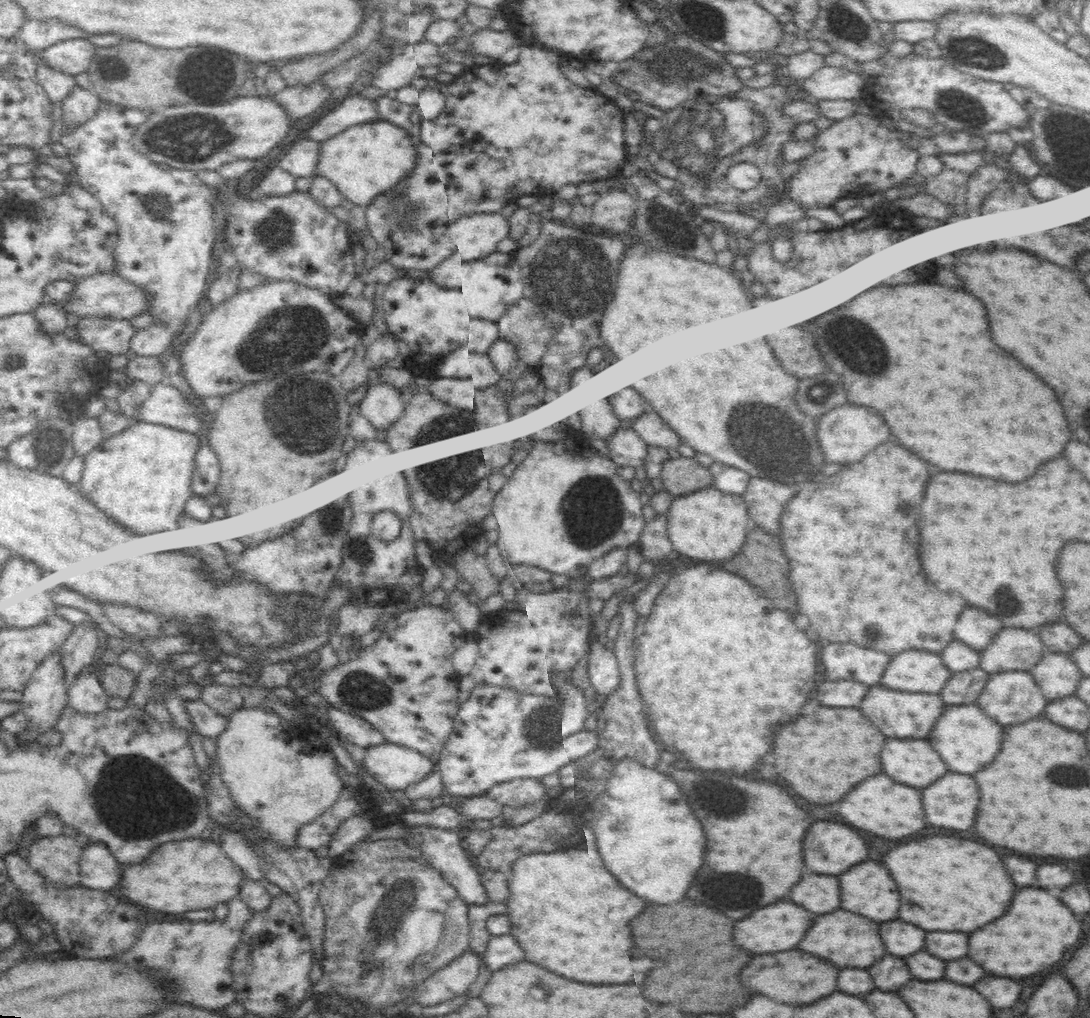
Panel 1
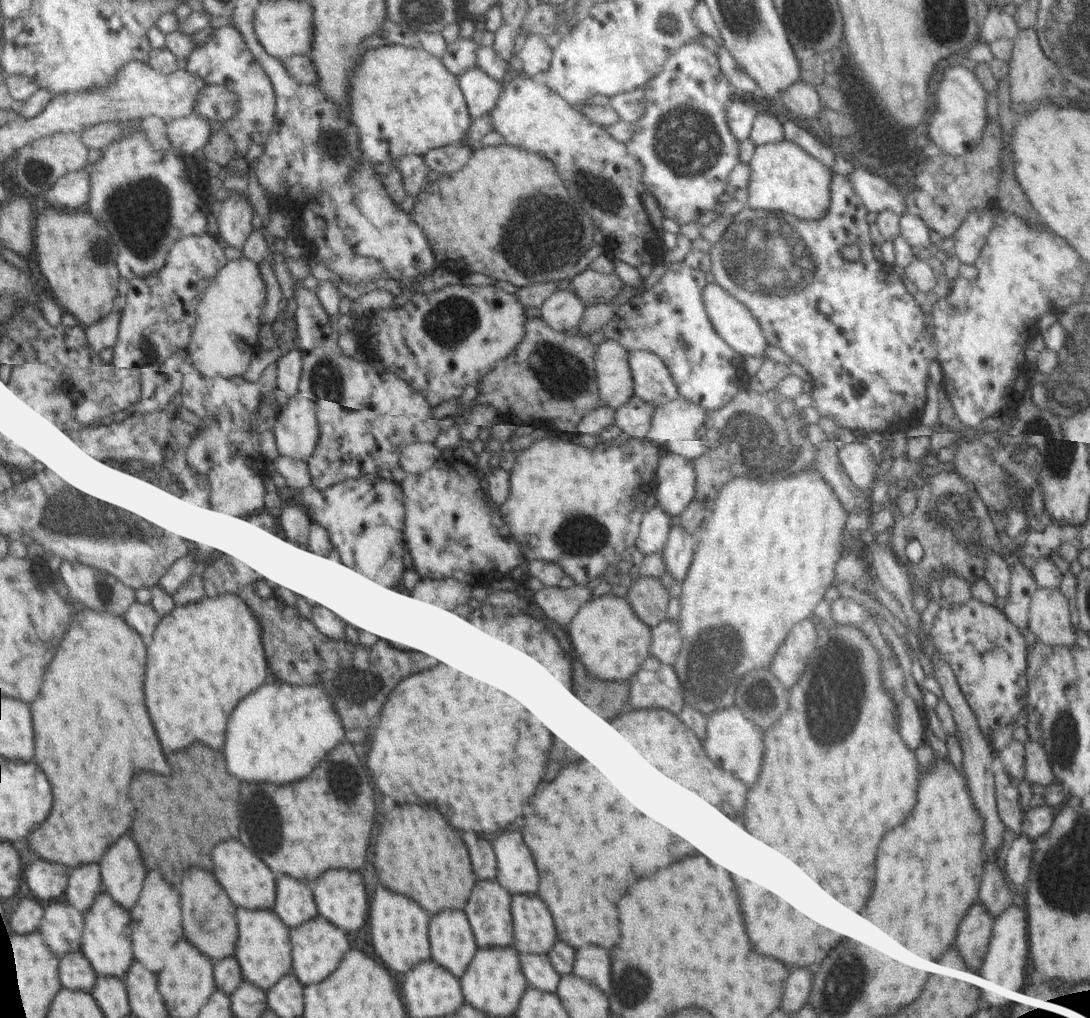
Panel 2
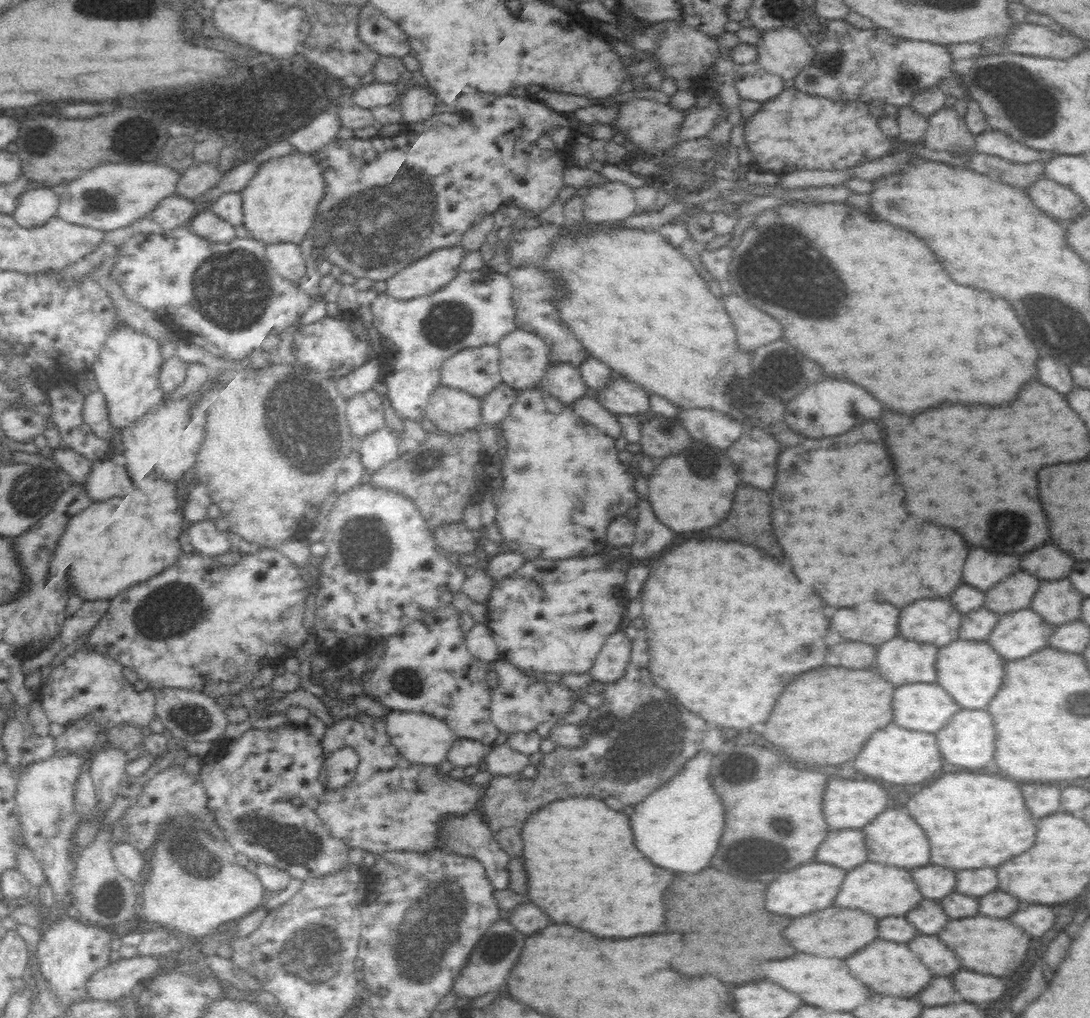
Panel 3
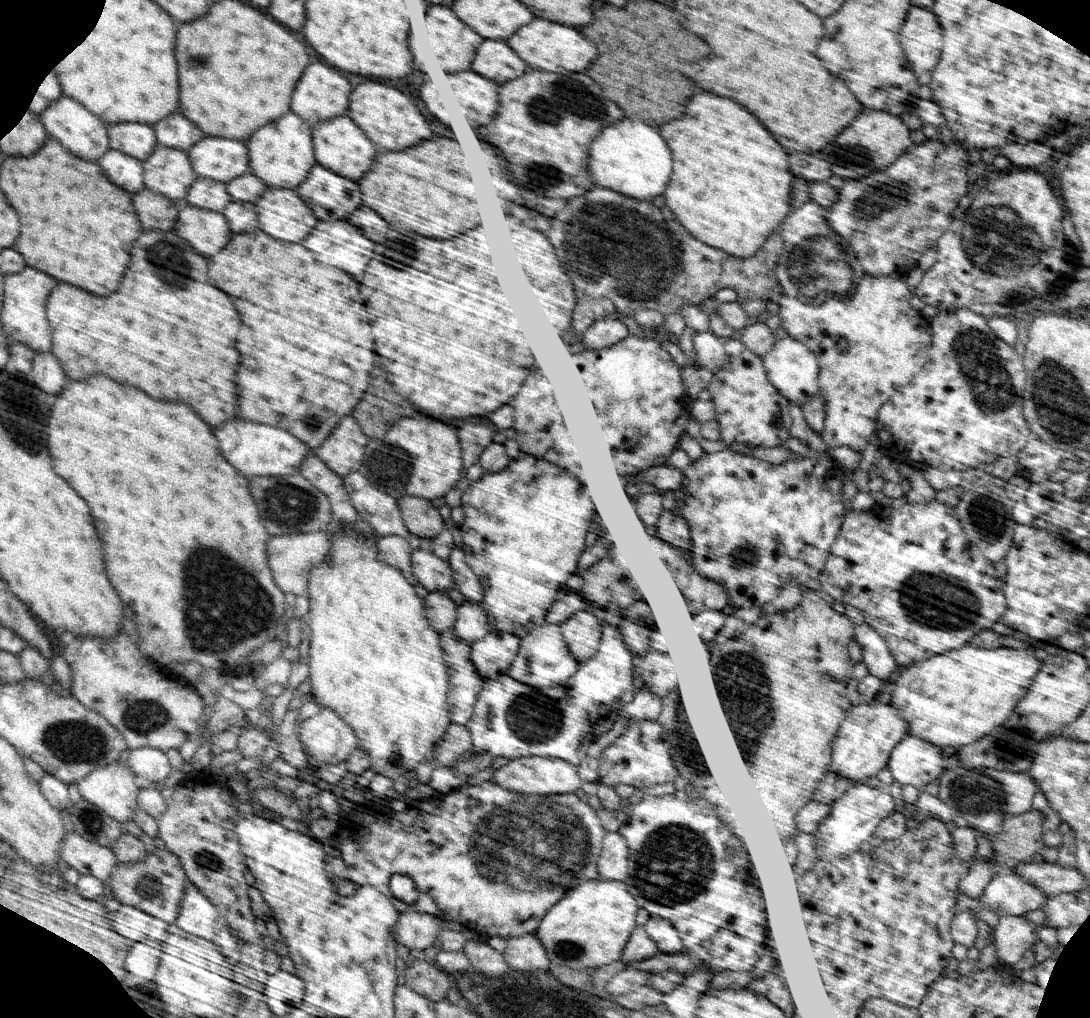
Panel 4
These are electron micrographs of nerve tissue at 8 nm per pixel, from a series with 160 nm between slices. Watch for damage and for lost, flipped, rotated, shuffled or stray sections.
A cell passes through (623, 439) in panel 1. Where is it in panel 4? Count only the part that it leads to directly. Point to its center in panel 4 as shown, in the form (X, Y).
(464, 578)

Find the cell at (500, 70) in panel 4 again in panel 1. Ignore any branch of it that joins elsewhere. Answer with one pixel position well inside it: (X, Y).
(815, 894)

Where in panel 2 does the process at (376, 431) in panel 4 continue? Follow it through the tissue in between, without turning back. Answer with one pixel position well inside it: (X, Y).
(594, 700)

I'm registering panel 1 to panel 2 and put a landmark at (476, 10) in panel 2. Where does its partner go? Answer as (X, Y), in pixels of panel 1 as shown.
(67, 382)

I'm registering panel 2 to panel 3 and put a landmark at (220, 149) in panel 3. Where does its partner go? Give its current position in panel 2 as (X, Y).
(814, 95)

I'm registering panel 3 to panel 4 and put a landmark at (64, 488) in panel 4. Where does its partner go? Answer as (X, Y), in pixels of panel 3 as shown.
(967, 278)

